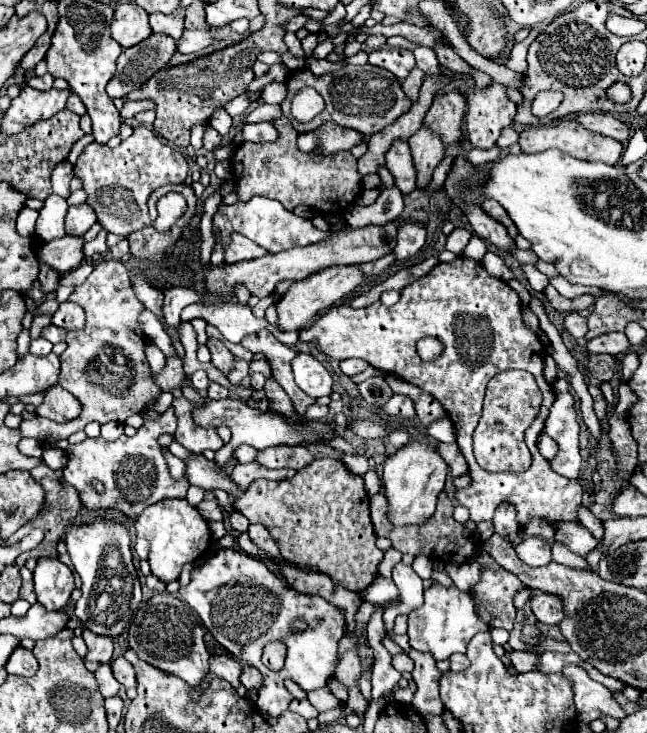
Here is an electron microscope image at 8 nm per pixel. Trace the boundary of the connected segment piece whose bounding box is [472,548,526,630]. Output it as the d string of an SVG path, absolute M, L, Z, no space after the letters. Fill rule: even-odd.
M480 548L476 560L484 566L482 578L472 590L478 616L482 616L482 620L490 628L512 630L512 622L516 616L514 596L526 586L512 572L496 564L484 548Z

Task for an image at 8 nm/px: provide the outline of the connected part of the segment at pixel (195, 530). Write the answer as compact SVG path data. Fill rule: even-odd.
M160 500L152 506L148 506L142 516L136 520L136 534L138 538L146 538L150 542L150 554L148 562L152 568L152 574L162 580L164 584L170 584L178 580L180 570L186 562L194 562L200 556L204 556L210 550L212 544L212 532L208 528L208 522L198 514L194 506L190 506L186 500Z

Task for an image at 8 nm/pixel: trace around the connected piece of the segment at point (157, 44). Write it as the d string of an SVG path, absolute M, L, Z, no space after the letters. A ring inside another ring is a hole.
M152 34L142 44L130 46L118 58L114 80L110 80L106 92L112 100L126 98L132 90L140 88L150 76L162 70L176 52L174 38L166 34Z

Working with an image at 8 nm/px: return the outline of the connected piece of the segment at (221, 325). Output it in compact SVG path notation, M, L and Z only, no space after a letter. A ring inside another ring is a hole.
M236 300L216 302L212 306L200 306L199 303L191 304L183 309L181 321L191 321L196 316L204 318L208 324L214 324L224 334L224 338L230 342L240 342L244 336L248 336L260 328L268 328L280 342L290 347L295 347L295 343L299 339L298 332L280 332L267 320L258 320L252 314L250 306L244 306Z

